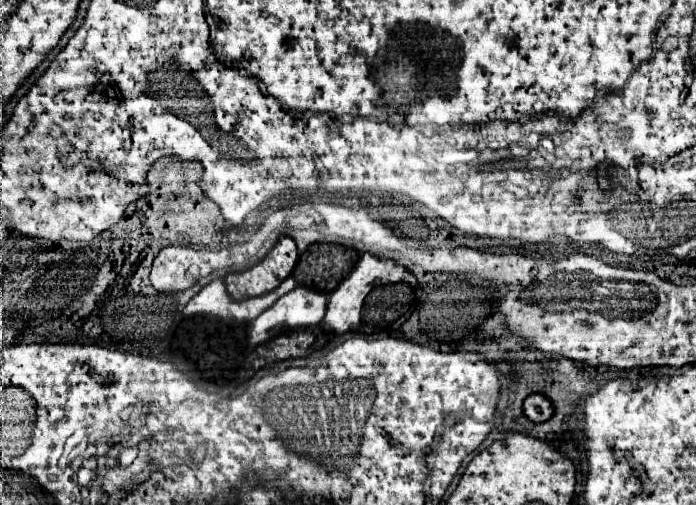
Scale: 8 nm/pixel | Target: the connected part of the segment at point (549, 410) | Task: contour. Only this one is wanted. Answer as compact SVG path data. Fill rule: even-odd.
M531 394L525 404L523 404L523 410L525 410L525 416L531 420L531 422L545 422L553 416L553 404L549 402L547 396L543 394Z

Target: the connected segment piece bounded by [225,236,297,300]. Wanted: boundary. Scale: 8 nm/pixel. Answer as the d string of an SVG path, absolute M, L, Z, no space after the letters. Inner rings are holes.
M281 236L269 254L249 270L227 274L227 292L233 298L253 298L267 294L285 280L297 262L297 246L289 236Z

